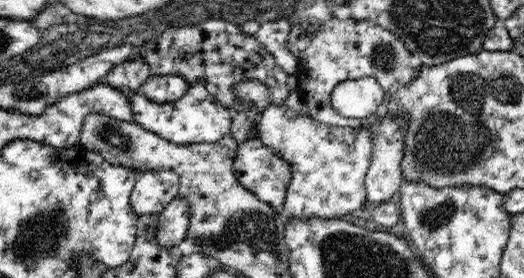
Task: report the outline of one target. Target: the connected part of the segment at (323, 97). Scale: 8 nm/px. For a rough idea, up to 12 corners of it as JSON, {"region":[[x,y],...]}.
{"region":[[369,20],[323,22],[299,54],[296,91],[308,115],[346,119],[330,92],[376,79],[386,104],[413,78],[402,39]]}

